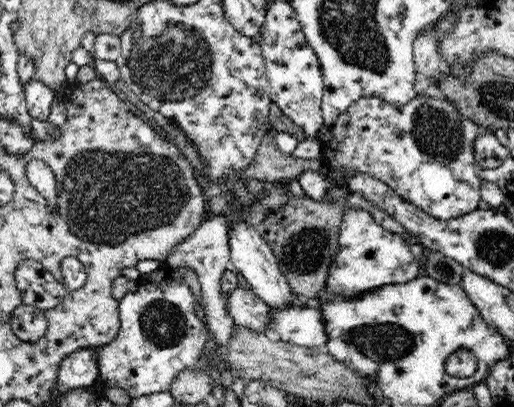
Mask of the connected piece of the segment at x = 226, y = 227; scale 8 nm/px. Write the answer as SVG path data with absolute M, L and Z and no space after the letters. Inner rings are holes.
M225 214L207 216L194 230L191 236L182 240L177 248L162 261L162 269L167 268L190 268L196 272L204 300L205 324L212 334L217 347L225 347L234 331L234 320L229 315L224 304L224 287L221 286L222 275L231 267L230 235L232 235L232 218Z

